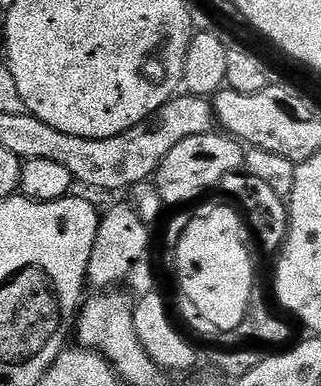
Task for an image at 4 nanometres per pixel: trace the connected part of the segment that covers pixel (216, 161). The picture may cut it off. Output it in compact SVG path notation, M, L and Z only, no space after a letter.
M212 132L201 136L189 136L189 140L181 140L181 144L177 144L177 148L173 148L173 152L169 152L169 156L165 156L165 160L161 160L153 181L157 192L161 192L161 200L164 204L168 207L179 206L182 202L191 202L194 198L201 197L206 190L212 189L214 191L223 176L235 171L242 171L244 169L244 155L244 147L226 133Z

